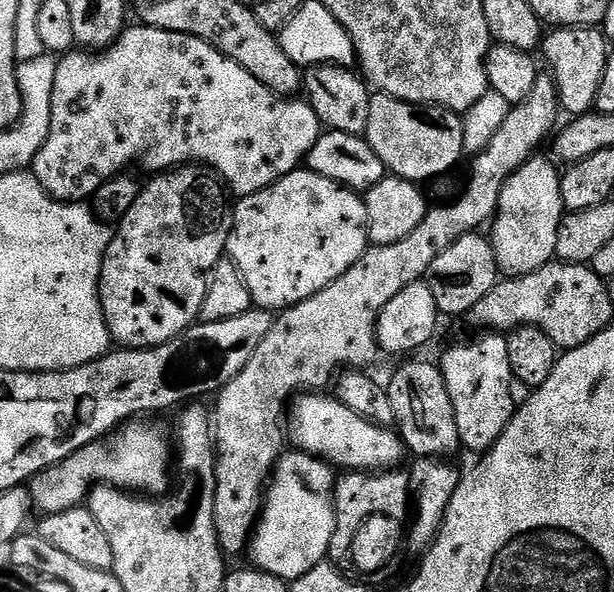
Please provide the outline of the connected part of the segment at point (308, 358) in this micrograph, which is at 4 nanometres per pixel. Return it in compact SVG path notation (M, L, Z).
M549 73L538 74L537 80L535 81L535 89L531 89L531 93L529 94L528 97L525 98L525 100L523 102L518 103L518 104L513 105L513 106L510 106L509 112L507 113L507 117L503 121L503 125L499 125L499 133L495 133L495 137L493 137L491 139L488 147L486 147L485 150L479 152L479 154L477 154L475 156L472 156L470 163L473 163L473 164L471 164L469 167L469 184L466 185L465 192L463 192L462 195L459 196L457 200L454 201L454 203L449 203L446 205L446 207L430 206L428 208L428 210L426 210L426 212L425 212L425 216L423 217L423 221L419 221L419 225L415 225L415 229L411 229L411 233L407 233L407 237L403 237L403 241L395 241L391 245L379 245L378 247L370 246L368 249L365 250L364 253L361 254L361 256L359 257L359 261L355 261L355 265L351 265L351 269L347 269L347 273L343 273L343 277L335 277L335 281L331 281L331 285L327 285L327 289L319 289L319 293L315 293L315 297L307 297L307 301L303 301L302 303L300 303L299 305L295 305L294 307L285 308L284 311L280 312L280 314L278 314L276 316L276 318L274 318L273 324L271 325L271 333L267 333L267 337L263 337L263 341L259 341L259 349L255 349L255 353L251 353L251 361L247 361L247 365L243 365L243 373L239 373L239 377L235 377L234 379L231 380L231 382L228 385L226 385L226 387L222 387L220 391L216 392L215 398L212 400L212 402L214 401L213 411L212 411L212 407L211 407L211 443L212 443L212 446L215 448L215 455L216 455L216 451L217 451L217 464L215 464L213 467L213 500L211 500L211 506L213 509L213 520L215 521L215 529L217 530L217 542L220 544L222 552L224 552L224 554L226 556L232 557L232 555L239 554L240 551L242 554L242 552L244 552L246 550L246 548L248 548L249 541L250 541L250 538L251 538L251 536L252 536L252 534L256 528L257 521L261 517L261 513L263 510L263 496L266 494L266 491L267 491L267 480L270 478L271 472L272 472L277 460L281 458L283 452L286 450L286 447L287 447L287 431L286 431L286 428L283 426L283 420L286 418L287 404L290 402L290 400L292 400L294 397L300 396L302 393L321 393L321 392L324 392L326 390L326 388L328 388L325 386L327 386L328 383L330 386L330 384L332 384L334 382L335 376L342 369L365 369L365 368L368 368L368 366L367 366L368 363L371 362L372 359L376 357L376 355L379 355L379 348L377 345L377 322L379 321L379 313L383 313L383 309L387 309L387 304L389 304L389 302L391 302L397 296L397 294L403 293L403 289L407 289L407 285L411 285L412 283L422 282L422 280L424 280L426 278L426 276L428 276L429 270L431 269L431 261L435 261L435 257L439 257L439 253L443 253L455 241L459 241L459 237L463 237L464 235L472 235L474 233L480 232L482 230L481 226L483 226L485 222L486 222L485 223L485 226L486 226L486 224L488 224L490 222L490 220L492 220L494 218L494 216L496 216L497 206L499 205L499 197L503 193L503 185L505 184L505 182L507 182L511 178L511 176L513 176L513 174L515 174L517 172L517 170L519 170L521 168L522 164L524 164L526 162L526 160L528 160L534 153L540 152L537 150L539 150L540 147L544 145L545 138L547 138L546 139L546 143L547 143L547 140L550 138L550 136L552 136L554 134L555 128L558 126L557 115L559 116L559 104L557 102L557 86L555 85L555 81L553 80L552 74L549 74Z

